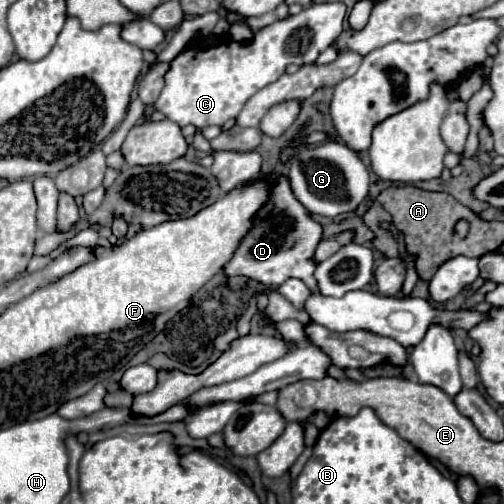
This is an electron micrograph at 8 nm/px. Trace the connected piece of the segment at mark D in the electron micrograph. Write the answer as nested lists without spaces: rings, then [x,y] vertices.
[[[269,171],[259,173],[257,179],[273,181],[269,189],[269,199],[253,217],[249,233],[245,235],[245,239],[241,239],[237,251],[233,253],[233,259],[223,267],[223,275],[225,277],[245,275],[265,287],[279,287],[281,283],[287,281],[287,277],[295,277],[301,279],[311,289],[311,293],[319,293],[317,281],[313,279],[313,271],[317,267],[313,255],[319,241],[323,239],[323,227],[317,221],[313,221],[309,211],[305,211],[305,207],[295,199],[285,175]]]

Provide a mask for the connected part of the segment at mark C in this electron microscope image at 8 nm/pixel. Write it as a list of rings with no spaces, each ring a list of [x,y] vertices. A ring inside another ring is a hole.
[[[341,1],[313,3],[299,15],[289,15],[257,31],[255,39],[249,43],[237,43],[229,37],[221,37],[221,43],[209,49],[189,45],[171,61],[171,69],[165,75],[165,87],[155,109],[181,127],[195,125],[197,129],[203,129],[209,125],[223,125],[239,115],[253,93],[277,81],[289,63],[313,63],[317,55],[341,35],[345,17],[347,5]]]

